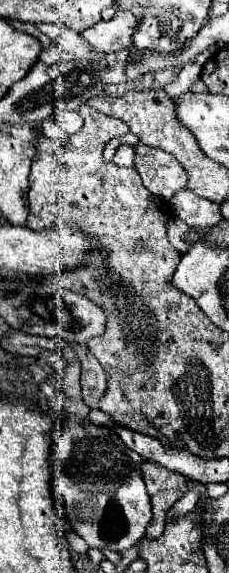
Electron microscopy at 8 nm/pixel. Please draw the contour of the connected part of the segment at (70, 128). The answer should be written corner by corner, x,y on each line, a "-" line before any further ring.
63,110
57,114
57,124
67,132
67,134
77,134
83,126
83,120
79,116
79,112
75,110

